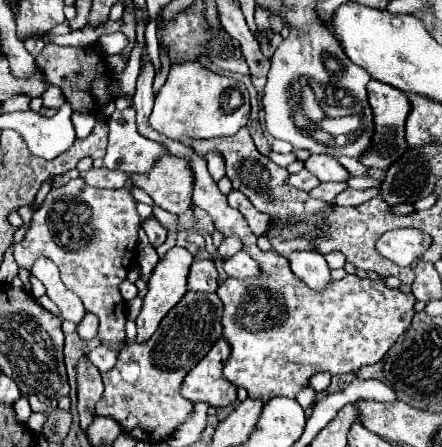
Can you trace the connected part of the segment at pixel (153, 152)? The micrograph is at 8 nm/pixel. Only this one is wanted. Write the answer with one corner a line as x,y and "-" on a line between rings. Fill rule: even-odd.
134,107
114,111
108,117
110,139
108,153
104,157
104,167
118,169
124,173
146,173
160,155
166,153
162,143
146,139
138,133

